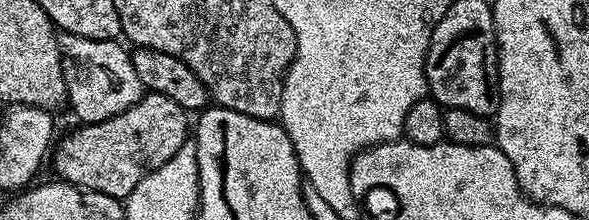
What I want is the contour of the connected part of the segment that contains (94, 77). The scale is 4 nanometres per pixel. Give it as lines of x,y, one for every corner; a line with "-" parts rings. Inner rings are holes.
61,32
57,45
61,51
67,104
73,107
81,124
103,122
107,118
123,114
141,100
143,89
139,74
135,74
130,49
124,43
117,40
79,38
70,32

